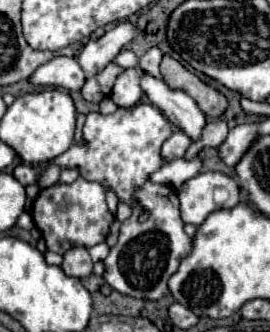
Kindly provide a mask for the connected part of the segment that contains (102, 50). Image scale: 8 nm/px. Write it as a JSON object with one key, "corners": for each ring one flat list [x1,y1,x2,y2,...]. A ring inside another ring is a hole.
{"corners":[[121,22,107,30,99,40,89,40,81,54,77,56,77,62,85,76,99,74,119,54,119,50,135,38,135,34,137,34,135,24]]}

